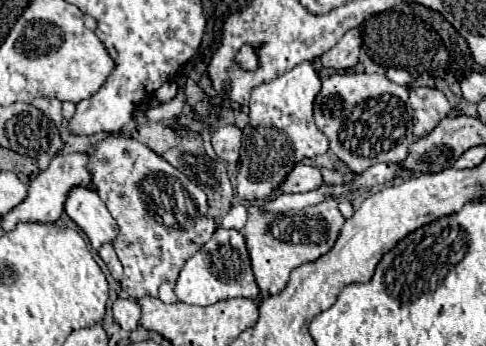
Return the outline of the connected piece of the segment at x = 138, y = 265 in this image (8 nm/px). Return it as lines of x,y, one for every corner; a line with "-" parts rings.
111,135
105,141
95,143
93,149
89,151
89,155
91,155
89,171
93,173
93,183
97,187
97,195
107,205
109,213
113,215
113,219
119,225
119,235
113,243
113,249
125,269
121,289
133,299
141,299
145,295
157,297
159,285
165,281
173,283
177,279
185,259
195,255
211,239
211,235
217,229
213,217
209,215
207,195
195,183
191,183
179,169
169,165
163,157
159,157
147,145
143,145
135,139

